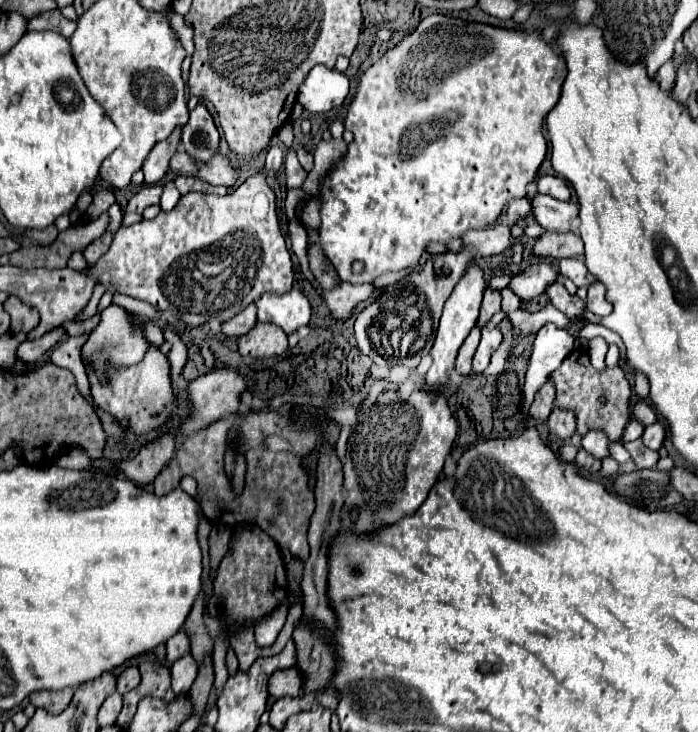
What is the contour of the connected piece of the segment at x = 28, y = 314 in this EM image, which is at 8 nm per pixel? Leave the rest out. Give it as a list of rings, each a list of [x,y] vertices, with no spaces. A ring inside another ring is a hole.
[[[10,296],[4,302],[4,310],[12,318],[12,326],[10,326],[12,332],[24,332],[26,334],[30,328],[34,328],[38,324],[38,312],[14,296]]]

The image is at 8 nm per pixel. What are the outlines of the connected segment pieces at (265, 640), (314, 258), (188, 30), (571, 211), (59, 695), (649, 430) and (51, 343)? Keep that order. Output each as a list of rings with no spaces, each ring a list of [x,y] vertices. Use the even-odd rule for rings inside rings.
[[[284,602],[282,606],[278,606],[278,610],[274,610],[274,614],[270,614],[270,618],[264,618],[258,626],[254,626],[254,636],[258,646],[272,646],[276,642],[278,632],[286,622],[286,614],[288,614],[288,604]]]
[[[308,230],[308,240],[310,240],[310,246],[308,246],[308,262],[310,262],[310,272],[314,274],[314,278],[318,280],[318,284],[324,288],[324,290],[332,290],[340,284],[340,278],[338,278],[338,272],[334,270],[334,266],[330,264],[330,260],[324,256],[322,248],[318,246],[318,242],[314,240],[318,234],[316,230]]]
[[[176,12],[172,14],[170,24],[172,24],[172,28],[178,32],[178,36],[180,36],[182,44],[184,44],[186,54],[192,56],[192,52],[194,52],[194,28],[184,20],[184,16],[180,16],[180,14],[176,14]]]
[[[534,188],[532,192],[532,214],[536,216],[538,224],[550,232],[570,232],[572,220],[578,216],[578,204],[574,200],[556,200],[548,194],[538,194]]]
[[[66,688],[66,690],[58,690],[58,692],[34,692],[30,696],[34,706],[40,706],[44,710],[48,710],[50,714],[60,714],[72,700],[74,690]]]
[[[659,421],[650,424],[644,428],[644,434],[642,434],[642,442],[652,448],[652,450],[658,450],[664,442],[664,436],[666,436],[666,430]]]
[[[56,326],[54,330],[50,330],[42,338],[38,340],[26,340],[18,346],[18,354],[28,360],[28,362],[40,362],[42,356],[52,349],[62,338],[66,336],[66,330],[62,326]]]

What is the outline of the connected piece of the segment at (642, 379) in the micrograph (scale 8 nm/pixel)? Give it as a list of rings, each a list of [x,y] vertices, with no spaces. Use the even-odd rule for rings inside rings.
[[[636,372],[634,380],[636,380],[636,384],[634,384],[636,396],[642,398],[642,400],[648,400],[648,380],[646,380],[646,376],[642,372]]]

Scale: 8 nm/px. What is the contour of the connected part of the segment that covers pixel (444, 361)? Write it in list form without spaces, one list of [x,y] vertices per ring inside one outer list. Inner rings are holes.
[[[470,264],[466,274],[462,276],[462,280],[456,284],[454,292],[446,300],[444,314],[440,318],[440,326],[438,326],[438,332],[436,332],[436,342],[432,346],[432,366],[426,372],[426,384],[432,390],[442,390],[448,384],[450,372],[454,370],[454,360],[456,360],[458,348],[462,346],[462,342],[468,336],[468,332],[476,326],[484,288],[486,288],[486,284],[484,284],[484,278],[482,278],[482,270],[478,266],[474,266],[474,264]]]

